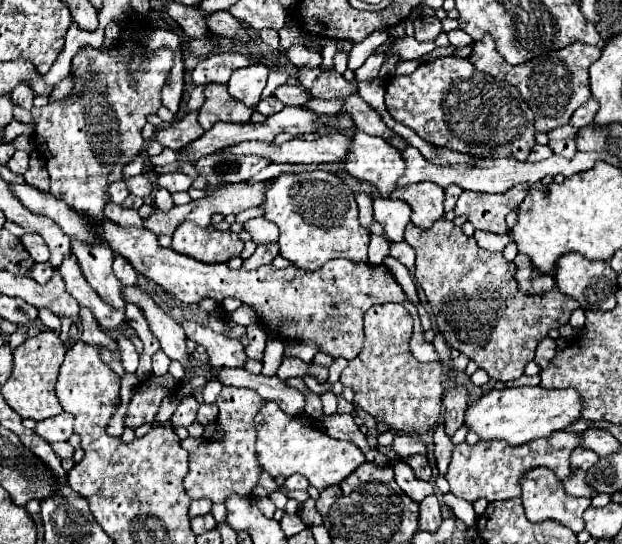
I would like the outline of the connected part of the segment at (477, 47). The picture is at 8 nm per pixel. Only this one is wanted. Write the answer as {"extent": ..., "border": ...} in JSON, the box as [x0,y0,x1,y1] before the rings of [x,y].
{"extent":[470,35,600,133],"border":[[[490,35],[482,37],[482,41],[472,43],[472,53],[470,61],[476,65],[478,71],[484,71],[496,79],[502,79],[516,89],[520,89],[522,99],[532,107],[536,113],[536,131],[538,133],[548,133],[556,127],[564,127],[572,113],[584,105],[590,99],[590,85],[588,85],[588,69],[594,61],[600,57],[600,47],[586,45],[586,43],[574,43],[564,49],[554,51],[554,59],[548,57],[534,57],[522,65],[508,65],[502,55],[496,51],[494,39]]]}

